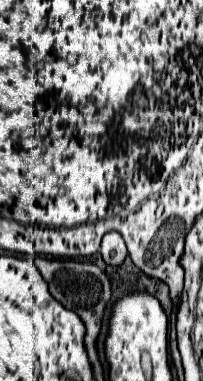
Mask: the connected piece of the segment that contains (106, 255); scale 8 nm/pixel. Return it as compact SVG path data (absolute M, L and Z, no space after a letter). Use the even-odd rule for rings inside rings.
M108 232L104 238L102 238L102 246L100 246L100 254L104 258L106 264L110 266L118 266L124 262L126 258L126 244L124 244L124 238L118 234L118 232Z

